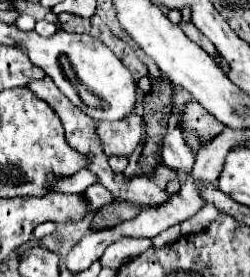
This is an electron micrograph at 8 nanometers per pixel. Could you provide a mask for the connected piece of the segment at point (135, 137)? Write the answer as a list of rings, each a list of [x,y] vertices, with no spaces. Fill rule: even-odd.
[[[129,114],[119,122],[99,122],[97,130],[107,156],[131,156],[143,138],[143,120],[139,114]]]

